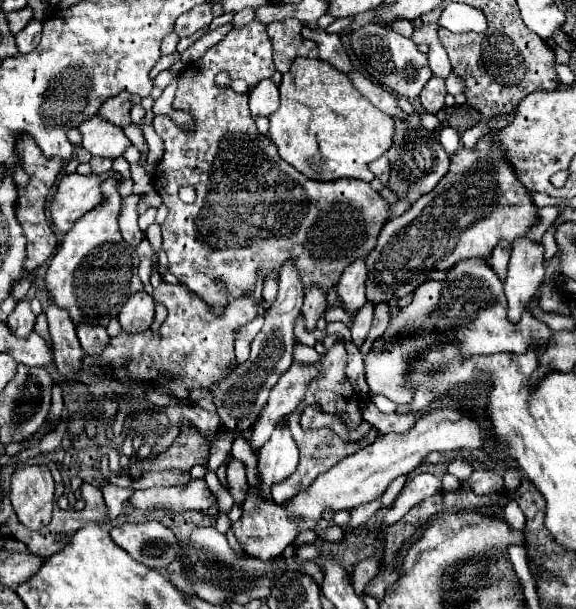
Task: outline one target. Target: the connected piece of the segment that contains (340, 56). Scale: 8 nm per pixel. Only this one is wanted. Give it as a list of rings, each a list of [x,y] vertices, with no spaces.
[[[303,29],[303,37],[311,39],[319,47],[319,57],[323,61],[329,61],[333,67],[337,67],[341,73],[351,73],[355,67],[349,61],[349,55],[339,39],[339,35],[329,35],[325,29]]]

